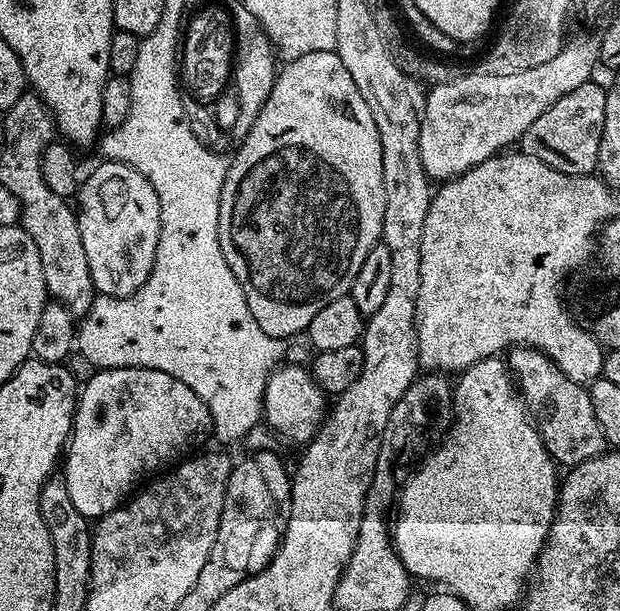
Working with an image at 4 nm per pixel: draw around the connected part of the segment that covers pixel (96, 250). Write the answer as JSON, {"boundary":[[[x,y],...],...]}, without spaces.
{"boundary":[[[105,160],[88,178],[83,178],[78,189],[78,216],[82,231],[82,247],[86,247],[86,259],[90,263],[90,279],[97,294],[106,297],[129,297],[146,283],[154,267],[160,234],[160,208],[154,187],[134,167],[117,161]]]}

